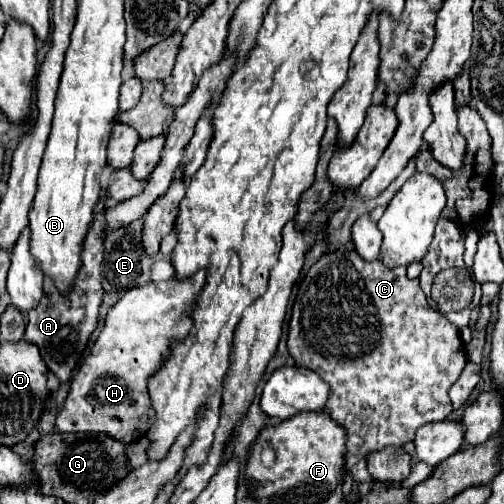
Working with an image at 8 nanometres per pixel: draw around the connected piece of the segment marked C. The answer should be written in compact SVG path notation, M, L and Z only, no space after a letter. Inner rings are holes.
M348 250L326 252L300 282L288 328L288 350L296 366L316 372L330 386L324 408L346 430L350 454L366 456L386 446L404 446L420 426L450 416L448 390L466 364L464 342L458 328L428 306L418 280L410 280L406 268L386 268L380 260L364 262Z

